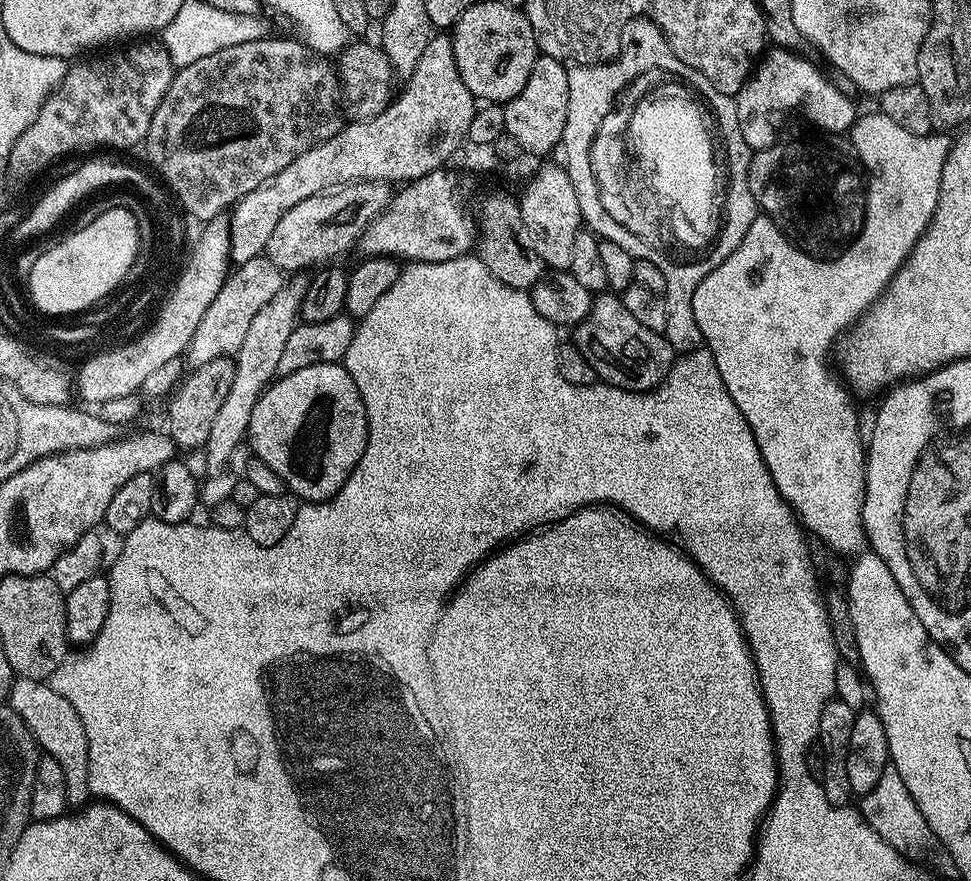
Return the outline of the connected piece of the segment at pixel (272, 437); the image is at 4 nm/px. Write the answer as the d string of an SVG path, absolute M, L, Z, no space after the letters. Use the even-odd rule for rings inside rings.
M343 363L306 366L306 370L294 370L294 374L273 379L250 414L246 437L247 447L252 447L251 455L266 462L284 480L287 491L304 502L319 502L336 495L354 466L358 466L367 441L368 411Z

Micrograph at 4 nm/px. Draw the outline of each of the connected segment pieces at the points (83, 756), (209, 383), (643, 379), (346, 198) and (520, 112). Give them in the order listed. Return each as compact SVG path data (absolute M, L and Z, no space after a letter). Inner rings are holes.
M17 679L12 686L10 706L26 722L30 734L36 739L37 749L43 755L54 758L58 766L62 766L62 774L66 777L66 798L69 805L84 806L89 803L90 790L90 754L88 753L88 739L86 730L82 726L82 718L54 690L51 683L42 680Z
M221 356L214 362L206 362L200 368L192 368L183 377L182 383L167 401L169 404L166 432L172 437L172 443L177 449L203 449L210 434L210 426L214 426L214 418L218 418L218 409L222 406L222 402L226 402L226 394L230 394L235 369L236 362L233 357Z
M616 294L597 295L590 314L581 324L575 325L574 332L576 348L582 350L582 358L594 366L597 377L603 383L625 388L627 392L651 392L660 387L674 363L674 353L667 338L642 326Z
M366 180L359 184L345 184L316 196L298 202L298 206L290 206L282 218L278 218L278 226L274 226L274 234L270 234L270 242L266 255L274 266L278 266L285 274L300 274L317 266L327 265L335 256L355 249L360 236L388 209L394 188L391 183L379 180Z
M537 55L534 70L530 70L530 79L522 86L522 94L504 104L506 114L506 132L514 136L515 141L525 153L533 152L544 156L547 152L557 151L563 141L566 130L566 110L570 106L568 68L565 61L552 56Z

